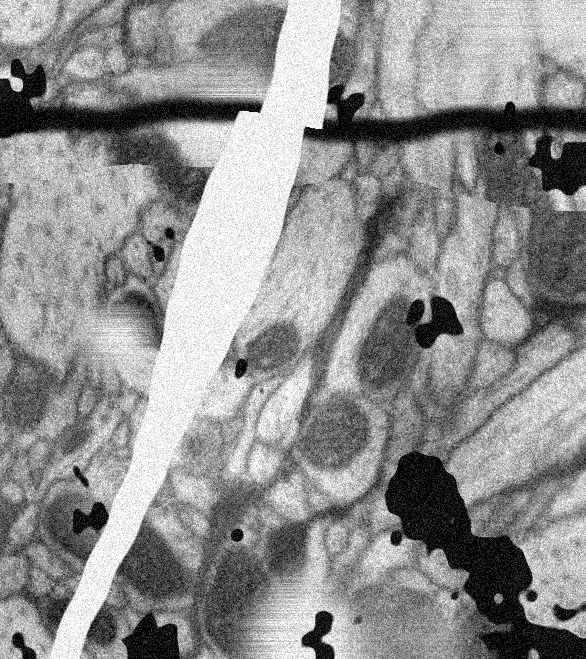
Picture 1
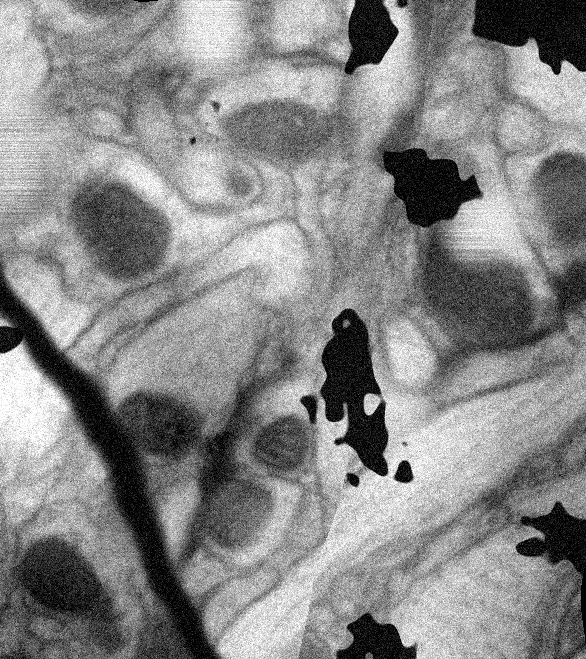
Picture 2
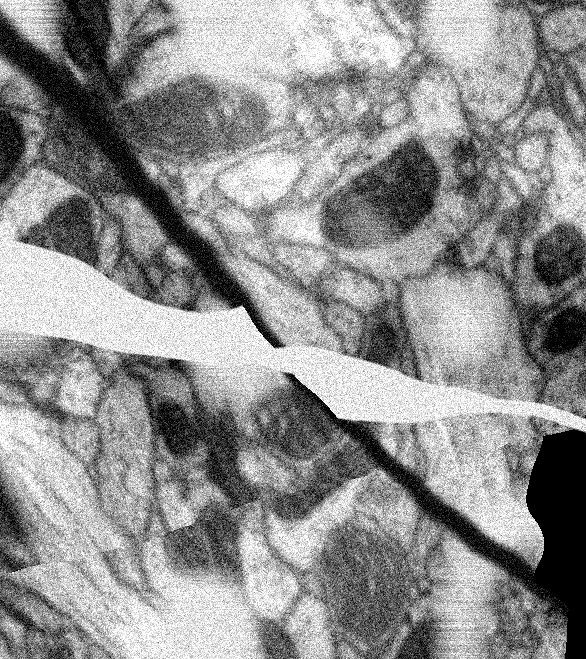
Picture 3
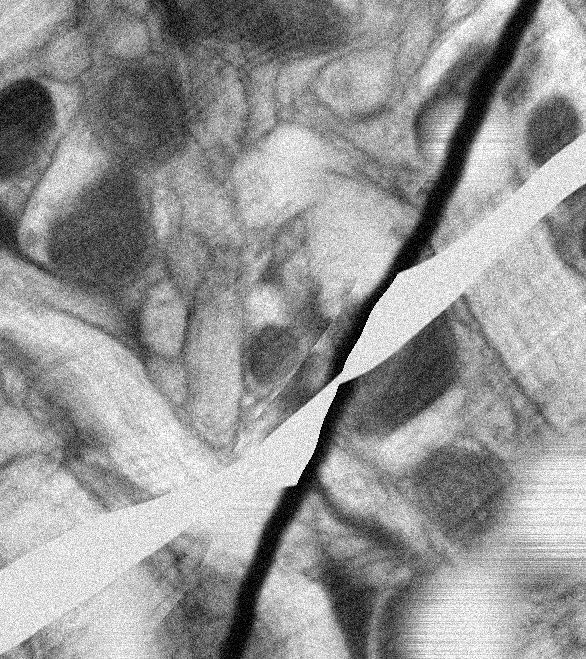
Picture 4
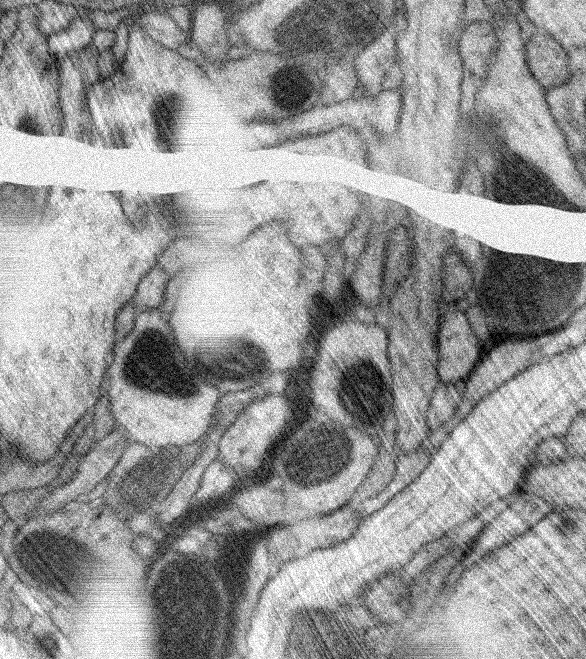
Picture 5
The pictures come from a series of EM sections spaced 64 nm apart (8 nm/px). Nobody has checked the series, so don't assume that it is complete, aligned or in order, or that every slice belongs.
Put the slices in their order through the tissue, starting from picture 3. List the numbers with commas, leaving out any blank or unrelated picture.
3, 4, 2, 5, 1

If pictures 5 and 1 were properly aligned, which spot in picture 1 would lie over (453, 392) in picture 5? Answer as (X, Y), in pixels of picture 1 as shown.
(509, 361)

